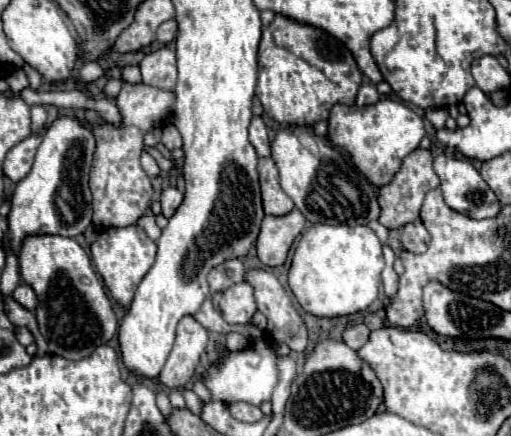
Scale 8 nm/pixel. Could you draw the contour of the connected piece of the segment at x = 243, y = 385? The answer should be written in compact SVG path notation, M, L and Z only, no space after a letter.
M253 342L241 352L231 352L219 366L211 366L205 374L205 386L211 390L213 400L233 404L233 402L247 402L259 406L265 400L271 400L273 388L277 384L277 356L269 348L269 342Z

